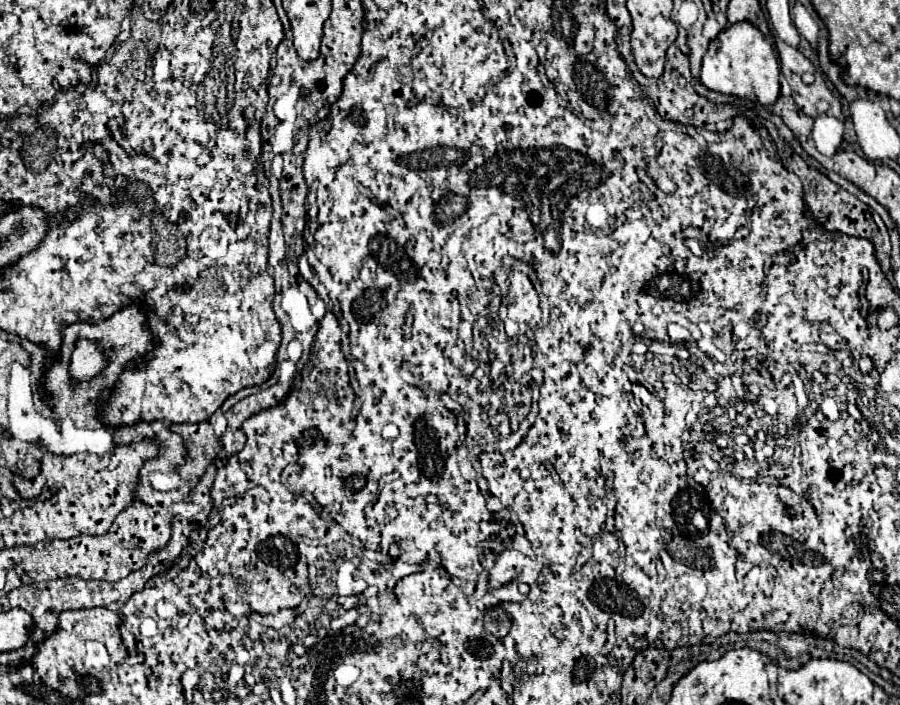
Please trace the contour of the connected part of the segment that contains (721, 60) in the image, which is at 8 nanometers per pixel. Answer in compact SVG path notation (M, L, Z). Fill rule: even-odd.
M741 21L739 25L731 25L723 29L711 43L703 57L699 81L711 91L741 97L749 101L757 101L761 105L773 105L779 97L779 57L773 45L763 37L763 33L747 23Z

